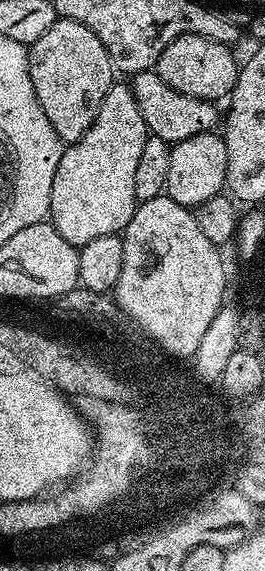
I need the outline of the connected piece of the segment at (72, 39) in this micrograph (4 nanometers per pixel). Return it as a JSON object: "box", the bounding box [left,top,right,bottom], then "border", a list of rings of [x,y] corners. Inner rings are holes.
{"box":[27,17,117,144],"border":[[[56,17],[53,28],[30,46],[27,59],[33,92],[45,116],[49,116],[53,132],[57,132],[65,144],[81,140],[81,136],[89,132],[93,120],[97,120],[97,112],[101,112],[101,104],[117,78],[109,52],[105,52],[105,44],[101,44],[85,24]]]}

